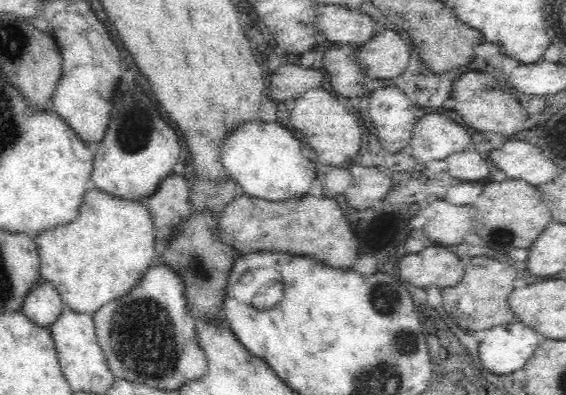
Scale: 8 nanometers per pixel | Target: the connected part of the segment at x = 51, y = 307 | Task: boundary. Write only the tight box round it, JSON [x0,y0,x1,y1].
[22,280,63,327]

